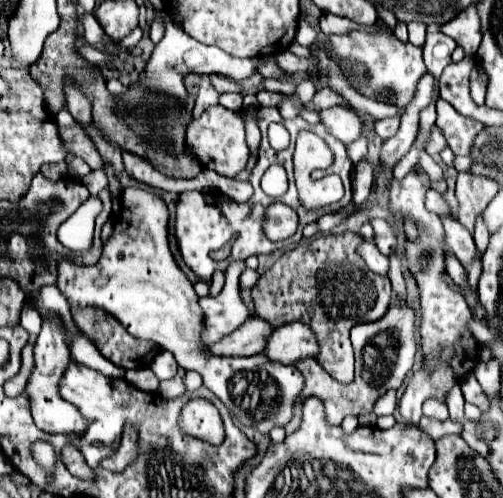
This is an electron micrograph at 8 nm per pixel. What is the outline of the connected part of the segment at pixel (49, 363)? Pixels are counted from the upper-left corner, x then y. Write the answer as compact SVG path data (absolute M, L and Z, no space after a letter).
M59 315L45 319L43 329L35 343L35 369L33 369L33 373L27 381L27 389L25 389L31 399L31 413L33 413L35 425L45 433L75 433L77 425L89 425L89 421L79 413L79 409L75 409L75 405L61 399L59 391L57 391L59 375L63 375L69 361L71 361L71 355L69 355L69 349L65 343L65 331L61 329Z

